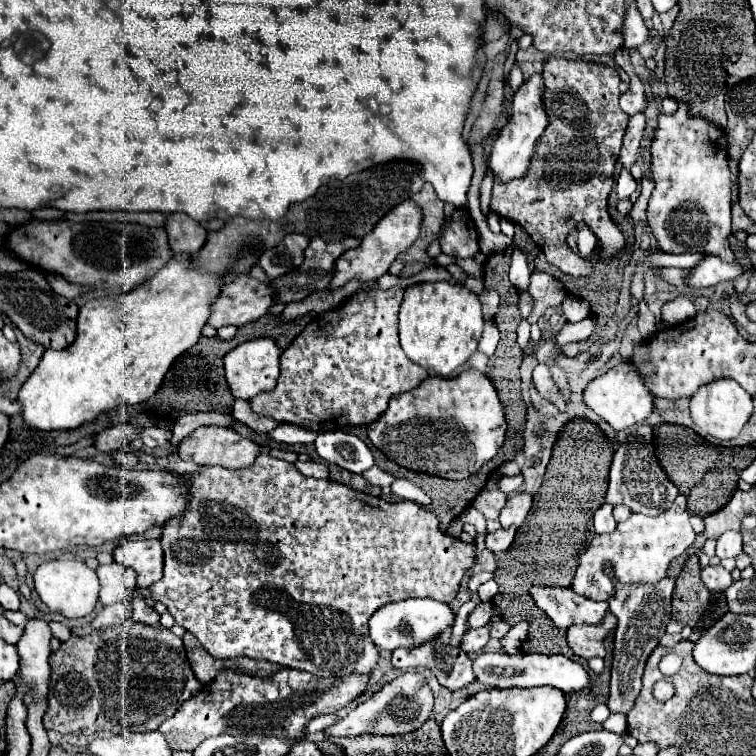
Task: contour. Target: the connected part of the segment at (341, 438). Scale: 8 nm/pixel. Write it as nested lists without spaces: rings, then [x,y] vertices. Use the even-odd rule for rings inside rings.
[[[343,430],[321,432],[315,440],[315,450],[323,460],[337,464],[353,474],[363,474],[375,464],[367,444],[355,434]]]

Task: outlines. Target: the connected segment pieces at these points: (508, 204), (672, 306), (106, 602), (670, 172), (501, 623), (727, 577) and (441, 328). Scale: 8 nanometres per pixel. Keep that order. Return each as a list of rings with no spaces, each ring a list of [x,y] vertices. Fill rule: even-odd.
[[[549,58],[543,66],[545,108],[549,112],[549,128],[537,144],[533,164],[521,180],[495,184],[491,208],[521,224],[533,242],[543,250],[549,264],[571,276],[591,272],[591,262],[577,258],[569,250],[565,238],[579,226],[591,228],[601,238],[605,256],[615,256],[625,238],[611,222],[607,212],[607,196],[613,186],[613,168],[619,158],[629,116],[619,108],[619,74],[615,68],[597,62],[579,62],[565,58]]]
[[[679,296],[675,300],[669,300],[663,308],[661,308],[661,322],[663,324],[679,324],[679,322],[685,322],[689,318],[695,316],[695,306],[689,298],[685,296]]]
[[[117,562],[101,564],[97,568],[97,576],[101,584],[99,602],[103,606],[111,606],[121,600],[127,600],[137,588],[137,574],[131,568],[121,566]]]
[[[685,104],[671,116],[661,114],[651,144],[655,190],[647,206],[647,222],[667,254],[709,252],[723,260],[735,260],[729,248],[731,236],[731,172],[727,168],[725,134],[703,118],[689,114]]]
[[[497,620],[497,622],[491,622],[489,634],[491,634],[491,638],[499,640],[499,638],[503,638],[503,636],[509,632],[509,628],[511,628],[511,626],[509,626],[505,620]]]
[[[721,566],[703,568],[701,570],[701,580],[711,592],[723,592],[723,590],[727,590],[733,584],[731,574],[725,568],[721,568]]]
[[[449,282],[415,284],[405,290],[399,310],[399,338],[407,358],[431,376],[451,376],[477,350],[483,334],[483,316],[479,298],[463,286]]]

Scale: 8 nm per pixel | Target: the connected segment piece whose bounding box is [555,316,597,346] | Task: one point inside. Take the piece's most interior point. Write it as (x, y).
(574, 331)

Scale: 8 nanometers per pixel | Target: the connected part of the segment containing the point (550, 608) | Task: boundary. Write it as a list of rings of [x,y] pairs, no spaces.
[[[539,588],[531,590],[537,606],[563,630],[573,624],[599,624],[609,612],[607,602],[595,602],[577,596],[571,588]]]

